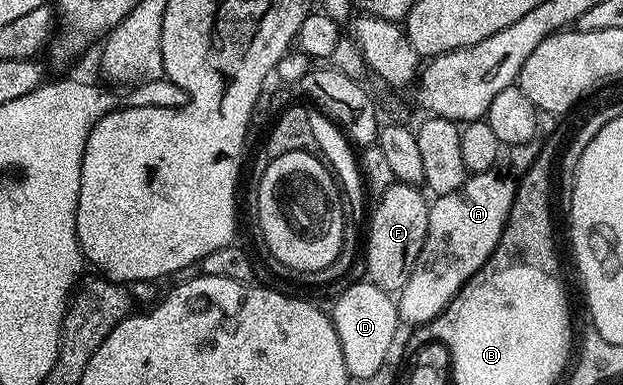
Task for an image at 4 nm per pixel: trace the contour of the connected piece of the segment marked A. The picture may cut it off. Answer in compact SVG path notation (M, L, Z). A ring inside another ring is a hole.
M490 168L484 173L471 174L459 193L436 197L429 204L428 230L422 243L422 251L418 255L410 279L406 279L406 283L395 298L396 312L405 326L408 324L408 327L415 327L434 320L448 306L450 299L454 299L456 292L484 266L488 256L496 250L496 244L506 227L506 219L510 215L510 207L516 194L516 181L507 172L504 172L505 174L496 172L495 168Z

